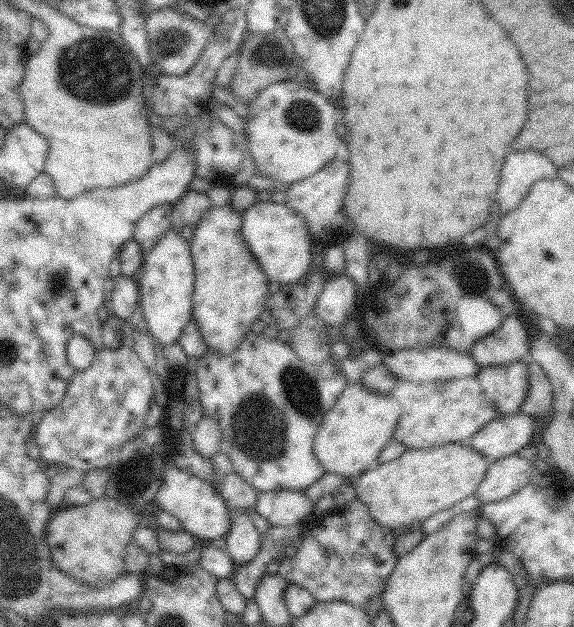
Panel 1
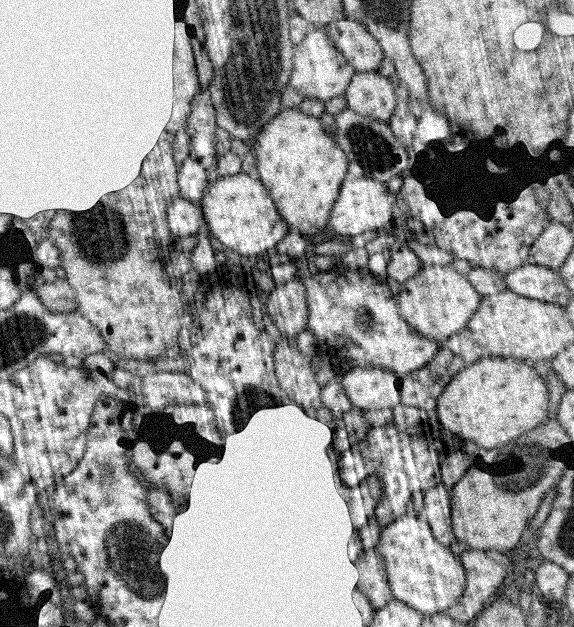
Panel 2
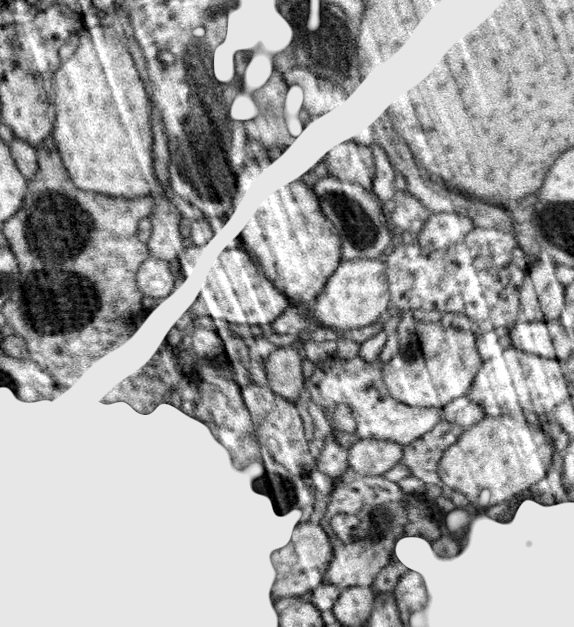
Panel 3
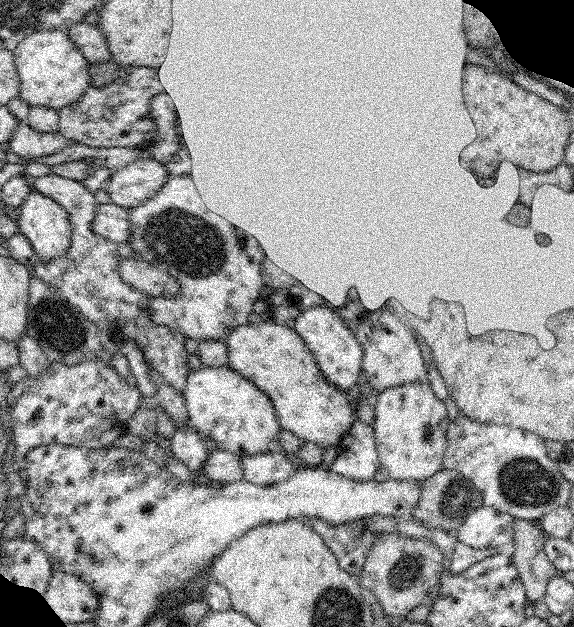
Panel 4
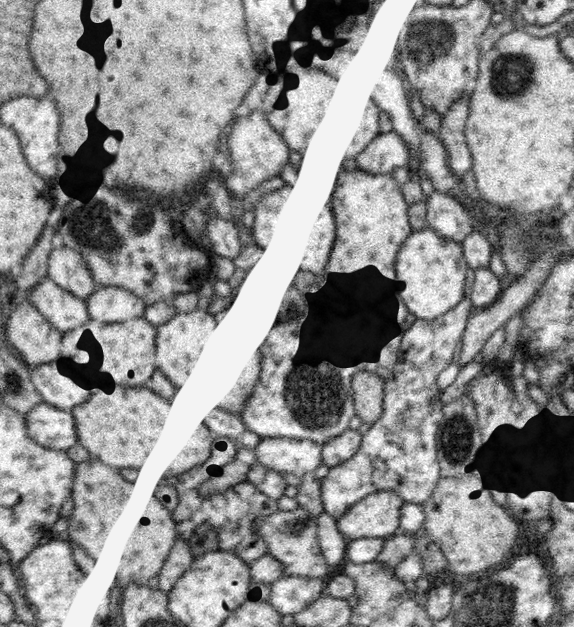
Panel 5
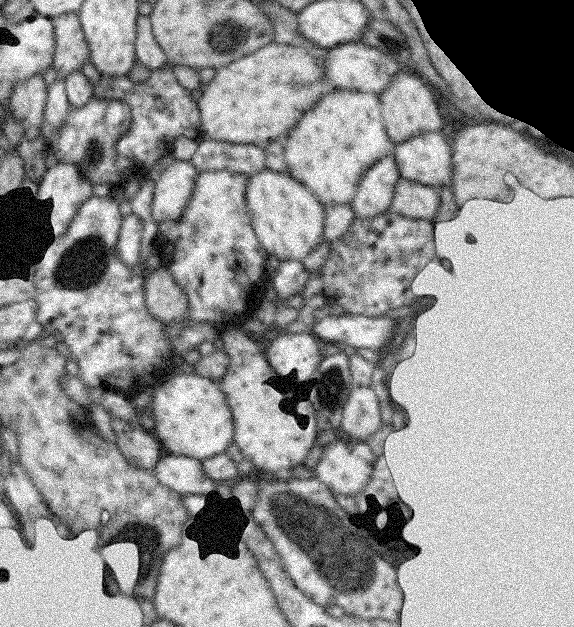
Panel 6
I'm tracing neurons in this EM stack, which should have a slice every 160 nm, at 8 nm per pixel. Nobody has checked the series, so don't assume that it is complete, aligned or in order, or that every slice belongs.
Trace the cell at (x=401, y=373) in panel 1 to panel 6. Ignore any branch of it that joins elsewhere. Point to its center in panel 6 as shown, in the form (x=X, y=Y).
(x=375, y=193)

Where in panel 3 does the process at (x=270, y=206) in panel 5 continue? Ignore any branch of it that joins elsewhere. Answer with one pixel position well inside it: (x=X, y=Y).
(x=357, y=294)

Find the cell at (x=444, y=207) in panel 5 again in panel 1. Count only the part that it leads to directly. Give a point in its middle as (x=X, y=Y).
(x=157, y=222)

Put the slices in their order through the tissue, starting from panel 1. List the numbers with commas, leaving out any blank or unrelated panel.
1, 4, 5, 6, 2, 3

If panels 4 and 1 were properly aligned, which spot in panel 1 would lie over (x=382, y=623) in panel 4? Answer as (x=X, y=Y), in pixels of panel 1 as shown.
(x=136, y=29)

